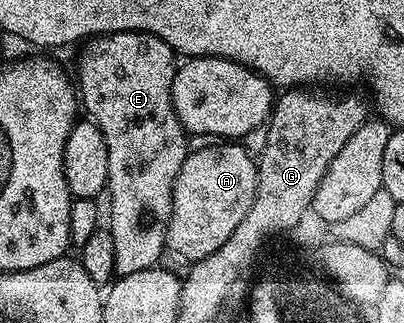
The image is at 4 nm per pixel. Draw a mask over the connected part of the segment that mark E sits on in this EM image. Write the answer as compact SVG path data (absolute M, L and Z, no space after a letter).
M109 33L84 40L79 53L79 81L77 77L77 93L81 98L81 105L87 108L86 116L95 122L95 126L105 135L105 147L109 151L109 175L107 176L106 196L111 196L111 222L109 228L113 235L115 248L115 272L119 277L133 275L133 271L145 271L156 268L160 264L159 256L165 253L167 243L167 220L171 217L171 192L173 183L181 171L181 163L185 163L189 152L188 134L177 119L171 102L171 84L177 68L177 54L161 38L151 33Z

